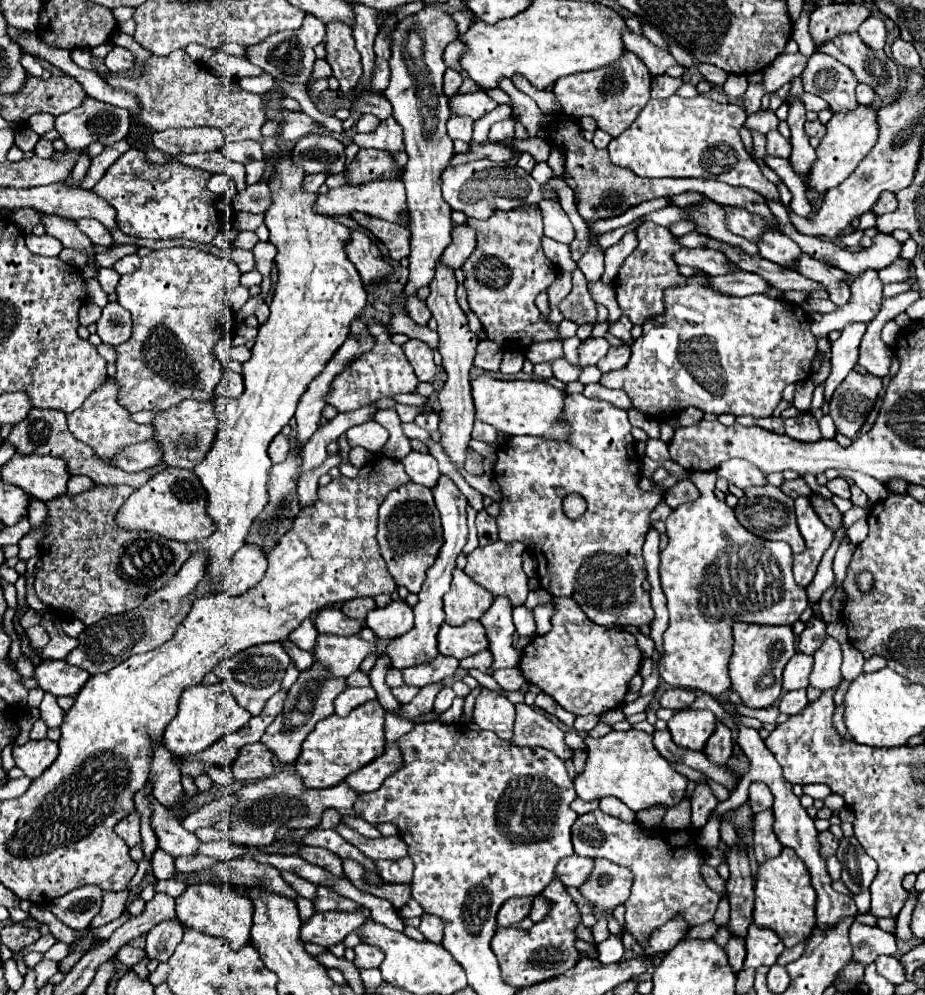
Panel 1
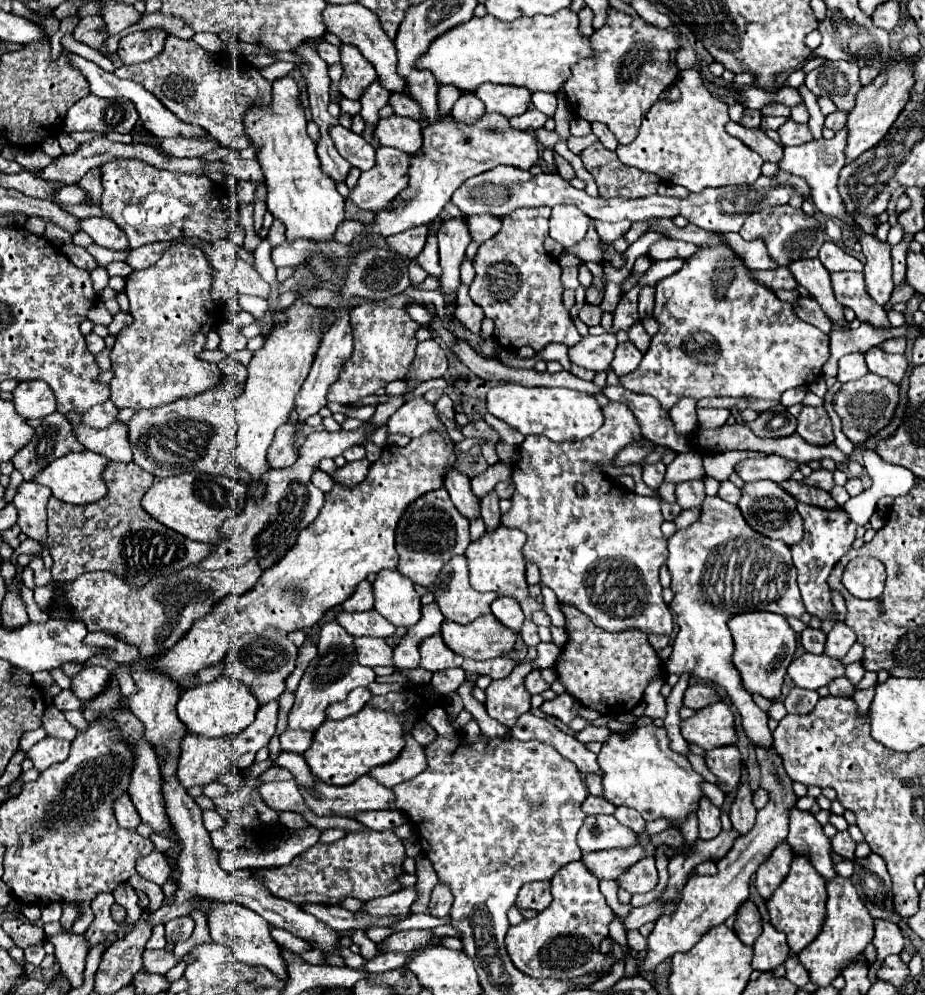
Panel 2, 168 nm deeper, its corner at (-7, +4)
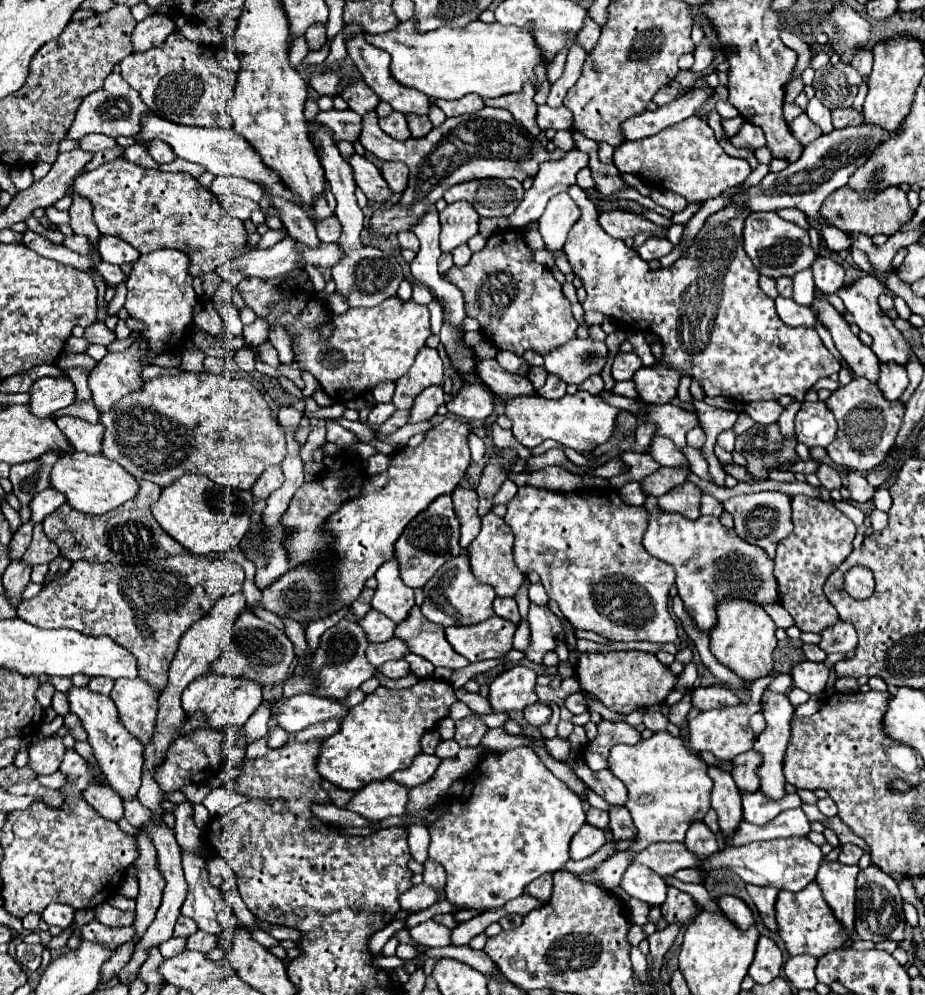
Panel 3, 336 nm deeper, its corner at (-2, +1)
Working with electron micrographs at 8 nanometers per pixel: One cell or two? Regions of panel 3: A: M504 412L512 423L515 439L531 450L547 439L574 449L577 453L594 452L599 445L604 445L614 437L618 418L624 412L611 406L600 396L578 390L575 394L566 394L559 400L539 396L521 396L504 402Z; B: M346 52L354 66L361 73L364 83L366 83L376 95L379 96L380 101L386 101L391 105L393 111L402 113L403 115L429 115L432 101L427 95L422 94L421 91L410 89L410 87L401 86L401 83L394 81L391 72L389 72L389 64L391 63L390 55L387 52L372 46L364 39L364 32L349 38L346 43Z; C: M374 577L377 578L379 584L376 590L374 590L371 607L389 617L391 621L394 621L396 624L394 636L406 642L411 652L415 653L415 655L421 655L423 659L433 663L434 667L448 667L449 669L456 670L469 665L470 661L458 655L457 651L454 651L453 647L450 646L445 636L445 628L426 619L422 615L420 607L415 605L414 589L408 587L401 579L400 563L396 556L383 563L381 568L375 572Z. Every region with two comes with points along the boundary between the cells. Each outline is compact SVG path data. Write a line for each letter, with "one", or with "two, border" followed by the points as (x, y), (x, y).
A: one
B: one
C: two, border (414, 604), (408, 611), (407, 616), (396, 624)

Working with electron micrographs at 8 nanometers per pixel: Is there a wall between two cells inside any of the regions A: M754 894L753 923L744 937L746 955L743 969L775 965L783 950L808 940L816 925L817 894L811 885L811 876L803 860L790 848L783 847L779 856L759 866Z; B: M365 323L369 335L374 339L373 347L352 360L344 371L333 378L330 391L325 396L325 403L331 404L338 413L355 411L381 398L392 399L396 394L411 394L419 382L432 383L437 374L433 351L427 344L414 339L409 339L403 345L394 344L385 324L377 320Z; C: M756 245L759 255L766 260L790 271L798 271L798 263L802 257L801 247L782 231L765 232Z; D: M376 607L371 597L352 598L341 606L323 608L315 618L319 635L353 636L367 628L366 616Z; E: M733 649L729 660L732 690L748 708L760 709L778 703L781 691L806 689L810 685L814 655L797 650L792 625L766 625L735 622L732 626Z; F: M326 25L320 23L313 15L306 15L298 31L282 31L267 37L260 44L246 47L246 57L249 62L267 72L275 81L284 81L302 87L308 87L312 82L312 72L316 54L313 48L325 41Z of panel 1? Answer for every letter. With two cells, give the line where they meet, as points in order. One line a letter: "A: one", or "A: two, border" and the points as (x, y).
A: two, border (753, 923), (770, 929), (780, 939), (785, 948)
B: two, border (402, 345), (401, 350), (419, 381)
C: one
D: two, border (340, 606), (339, 608), (345, 614), (365, 621)
E: two, border (797, 650), (790, 657), (781, 674), (781, 687), (783, 689)
F: one

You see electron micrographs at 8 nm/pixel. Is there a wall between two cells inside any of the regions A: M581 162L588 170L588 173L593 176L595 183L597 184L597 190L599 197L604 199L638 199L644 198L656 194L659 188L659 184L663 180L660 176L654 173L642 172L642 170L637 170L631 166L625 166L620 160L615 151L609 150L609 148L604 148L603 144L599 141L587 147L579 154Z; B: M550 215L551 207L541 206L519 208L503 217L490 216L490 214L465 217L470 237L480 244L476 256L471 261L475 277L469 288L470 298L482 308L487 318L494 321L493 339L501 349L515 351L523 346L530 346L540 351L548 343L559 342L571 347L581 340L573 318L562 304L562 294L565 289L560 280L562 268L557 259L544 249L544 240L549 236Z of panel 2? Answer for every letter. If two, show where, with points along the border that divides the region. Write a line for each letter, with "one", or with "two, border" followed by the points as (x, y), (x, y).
A: one
B: two, border (501, 217), (497, 232), (480, 244)

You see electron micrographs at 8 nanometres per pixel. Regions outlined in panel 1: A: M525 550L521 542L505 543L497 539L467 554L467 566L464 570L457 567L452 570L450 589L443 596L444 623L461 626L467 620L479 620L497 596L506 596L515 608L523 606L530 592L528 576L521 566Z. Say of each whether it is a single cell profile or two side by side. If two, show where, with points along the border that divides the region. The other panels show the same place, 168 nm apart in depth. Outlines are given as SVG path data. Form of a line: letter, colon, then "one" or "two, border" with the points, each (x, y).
A: two, border (464, 570), (474, 581), (494, 596)

